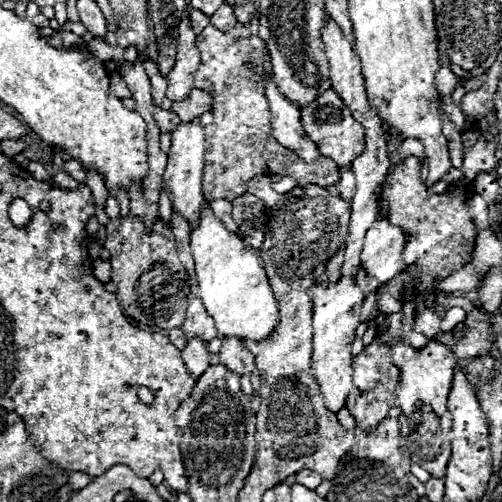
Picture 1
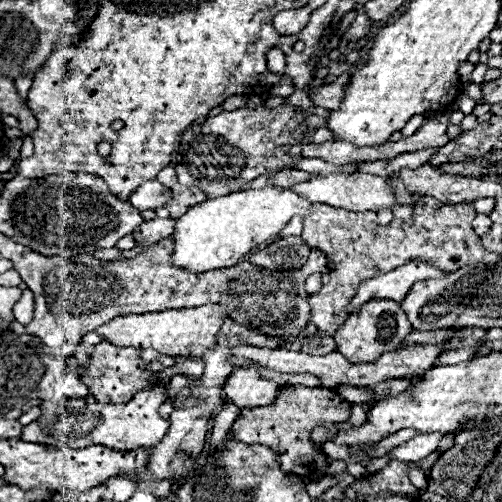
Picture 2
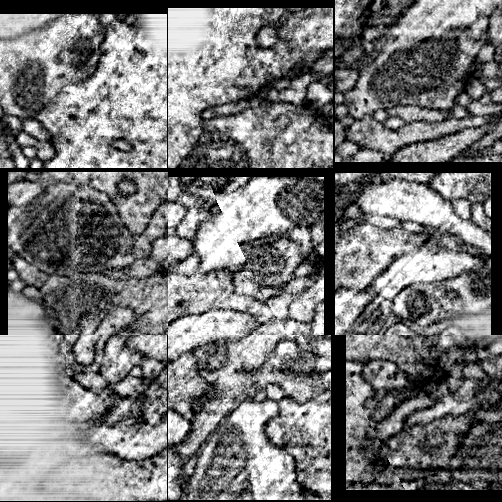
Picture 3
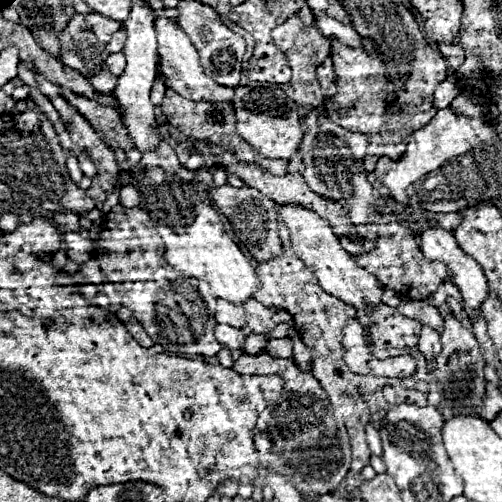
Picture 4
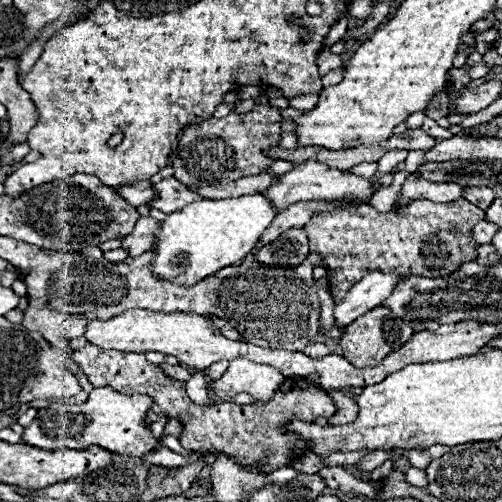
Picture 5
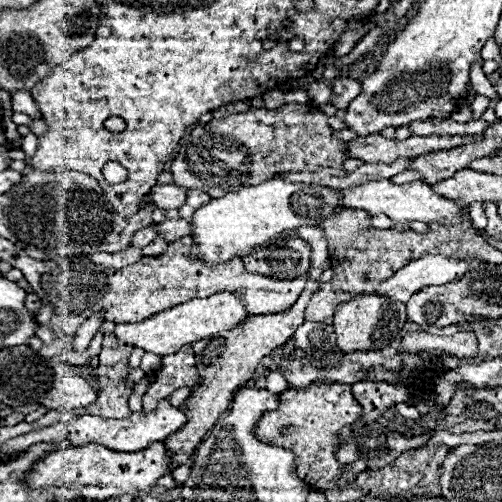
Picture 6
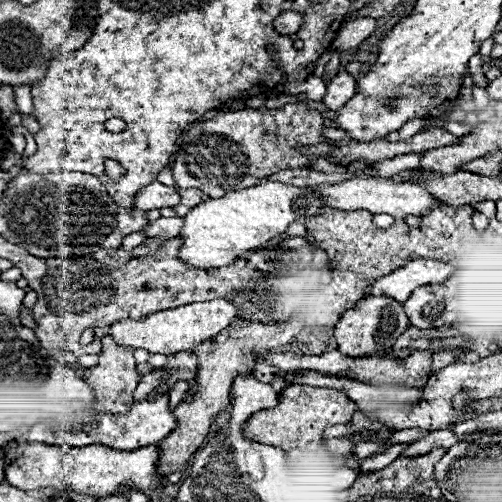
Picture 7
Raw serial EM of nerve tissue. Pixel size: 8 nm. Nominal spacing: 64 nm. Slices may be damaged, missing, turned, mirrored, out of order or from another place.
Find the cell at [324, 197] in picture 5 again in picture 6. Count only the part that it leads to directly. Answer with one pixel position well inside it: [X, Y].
[417, 202]

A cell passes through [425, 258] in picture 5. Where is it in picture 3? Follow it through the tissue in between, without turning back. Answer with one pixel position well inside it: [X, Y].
[354, 262]

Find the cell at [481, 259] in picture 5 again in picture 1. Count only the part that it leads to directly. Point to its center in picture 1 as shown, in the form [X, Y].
[245, 12]

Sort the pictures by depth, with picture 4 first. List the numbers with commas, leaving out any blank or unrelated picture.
4, 3, 6, 7, 2, 1, 5

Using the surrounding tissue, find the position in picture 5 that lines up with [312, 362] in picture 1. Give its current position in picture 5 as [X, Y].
[139, 311]

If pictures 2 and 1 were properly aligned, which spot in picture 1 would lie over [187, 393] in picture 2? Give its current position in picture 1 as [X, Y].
[394, 313]

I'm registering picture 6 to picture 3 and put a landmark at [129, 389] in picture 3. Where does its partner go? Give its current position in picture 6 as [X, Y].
[126, 381]

